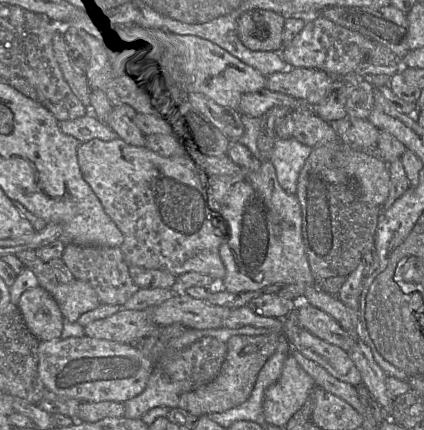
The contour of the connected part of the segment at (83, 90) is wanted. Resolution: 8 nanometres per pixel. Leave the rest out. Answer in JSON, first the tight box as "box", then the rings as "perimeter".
{"box":[53,31,91,107],"perimeter":[[[55,31],[53,36],[53,50],[64,80],[74,95],[85,107],[87,107],[90,103],[89,98],[91,90],[87,84],[84,74],[72,65],[67,53],[67,45],[62,37],[62,34],[58,31]]]}

